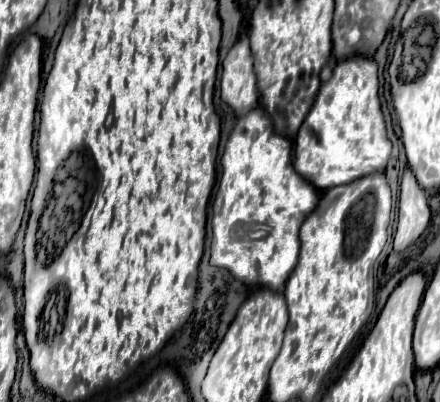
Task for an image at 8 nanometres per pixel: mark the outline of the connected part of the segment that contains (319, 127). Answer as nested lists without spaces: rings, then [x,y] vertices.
[[[350,56],[332,68],[332,78],[320,86],[318,96],[304,118],[294,144],[294,166],[316,188],[348,184],[372,172],[382,172],[392,144],[386,136],[378,100],[378,66],[372,58]]]

